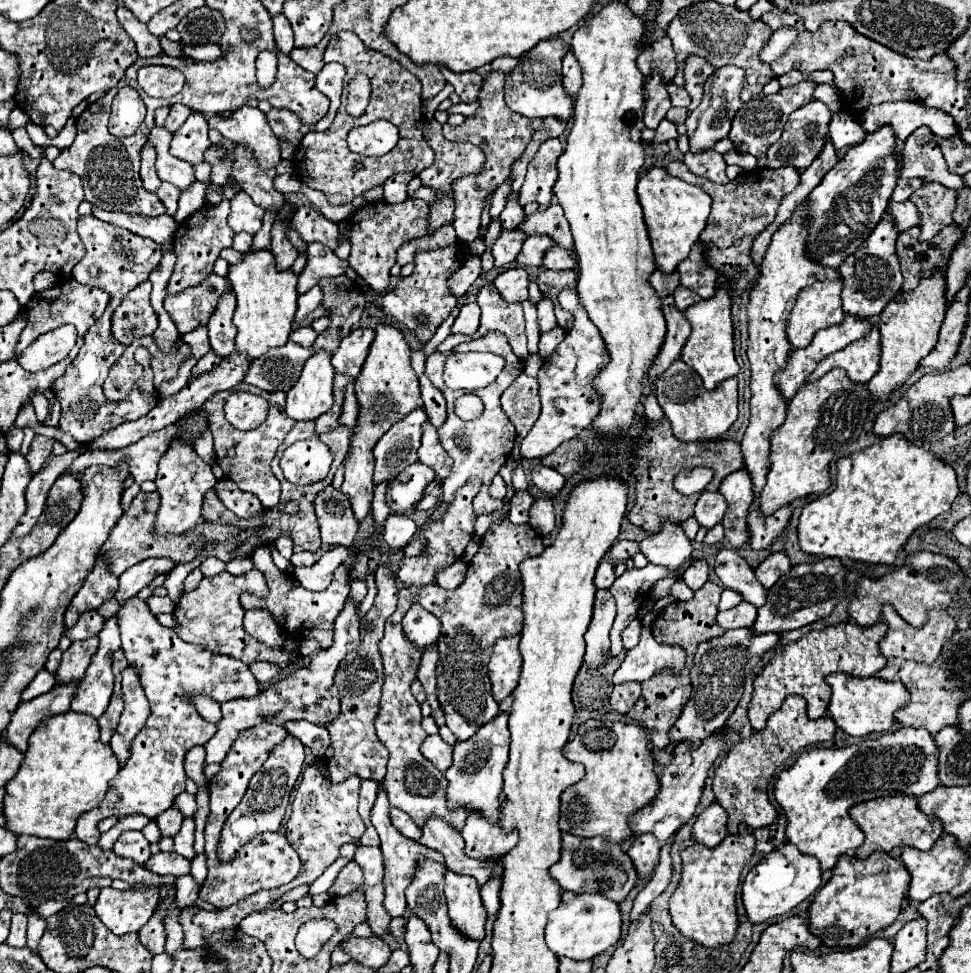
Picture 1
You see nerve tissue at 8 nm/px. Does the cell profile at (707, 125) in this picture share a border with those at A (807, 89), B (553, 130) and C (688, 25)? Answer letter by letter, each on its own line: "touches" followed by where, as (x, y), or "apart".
A: touches (733, 119)
B: apart
C: touches (746, 76)

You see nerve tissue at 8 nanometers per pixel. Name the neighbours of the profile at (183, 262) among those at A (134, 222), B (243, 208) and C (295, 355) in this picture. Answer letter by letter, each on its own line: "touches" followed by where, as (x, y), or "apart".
A: touches (174, 232)
B: touches (228, 216)
C: apart

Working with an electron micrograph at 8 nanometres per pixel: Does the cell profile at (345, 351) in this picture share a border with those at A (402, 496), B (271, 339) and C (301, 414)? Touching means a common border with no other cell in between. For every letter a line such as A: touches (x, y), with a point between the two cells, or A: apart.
A: apart
B: apart
C: touches (332, 364)

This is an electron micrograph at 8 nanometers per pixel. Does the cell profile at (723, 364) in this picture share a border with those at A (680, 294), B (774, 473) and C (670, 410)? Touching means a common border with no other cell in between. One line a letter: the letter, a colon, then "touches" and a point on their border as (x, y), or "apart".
A: touches (691, 305)
B: apart
C: touches (701, 377)

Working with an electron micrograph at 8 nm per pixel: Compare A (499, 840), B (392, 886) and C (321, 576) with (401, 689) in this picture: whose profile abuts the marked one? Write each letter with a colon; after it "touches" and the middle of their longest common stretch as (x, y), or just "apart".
A: touches (465, 820)
B: touches (387, 795)
C: apart

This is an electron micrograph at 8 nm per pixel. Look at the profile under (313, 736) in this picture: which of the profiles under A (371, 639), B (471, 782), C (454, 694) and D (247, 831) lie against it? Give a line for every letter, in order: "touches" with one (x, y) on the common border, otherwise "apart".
A: touches (329, 741)
B: apart
C: apart
D: touches (297, 738)

